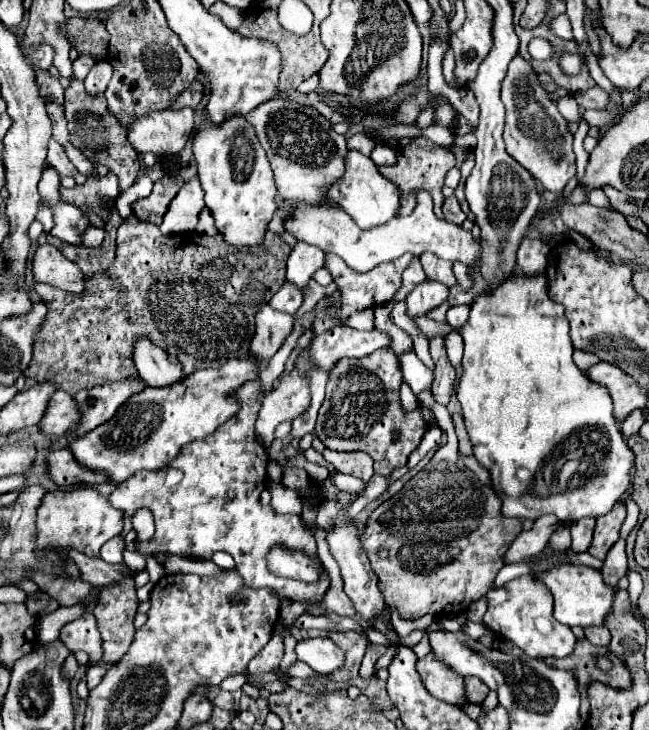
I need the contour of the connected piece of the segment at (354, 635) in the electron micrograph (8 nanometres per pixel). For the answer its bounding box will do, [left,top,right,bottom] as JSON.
[328,632,368,682]

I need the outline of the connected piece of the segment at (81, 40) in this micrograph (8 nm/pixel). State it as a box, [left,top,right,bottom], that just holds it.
[66,18,108,58]

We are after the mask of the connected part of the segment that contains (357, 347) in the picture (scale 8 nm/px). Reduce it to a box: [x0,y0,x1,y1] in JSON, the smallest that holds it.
[310,326,390,372]

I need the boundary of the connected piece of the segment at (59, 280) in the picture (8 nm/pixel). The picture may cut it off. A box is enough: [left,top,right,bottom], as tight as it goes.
[32,244,84,294]

